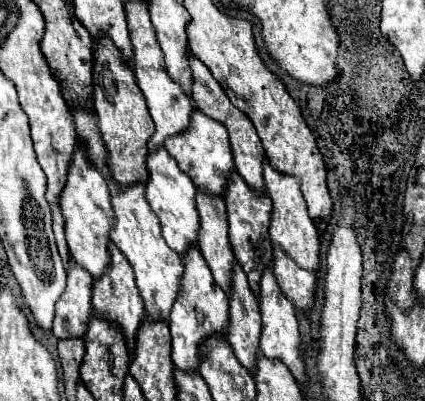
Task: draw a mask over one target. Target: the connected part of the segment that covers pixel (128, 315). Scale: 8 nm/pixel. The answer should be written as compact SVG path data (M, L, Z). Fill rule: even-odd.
M109 242L109 266L107 270L93 280L93 310L101 316L109 316L109 320L117 322L127 338L127 346L133 352L135 348L135 332L141 324L141 320L145 318L145 306L141 302L141 294L135 286L135 278L133 278L133 268L129 266L127 258L123 258L121 250L117 250L117 246L113 246L113 242Z

